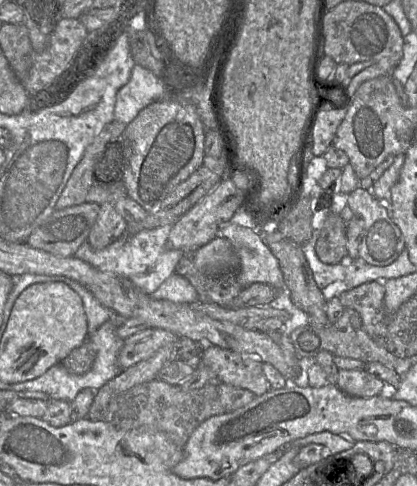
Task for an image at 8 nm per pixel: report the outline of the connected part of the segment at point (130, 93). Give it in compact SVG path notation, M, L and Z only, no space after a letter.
M135 64L129 81L116 94L114 120L129 124L143 108L165 99L166 89L160 78Z

